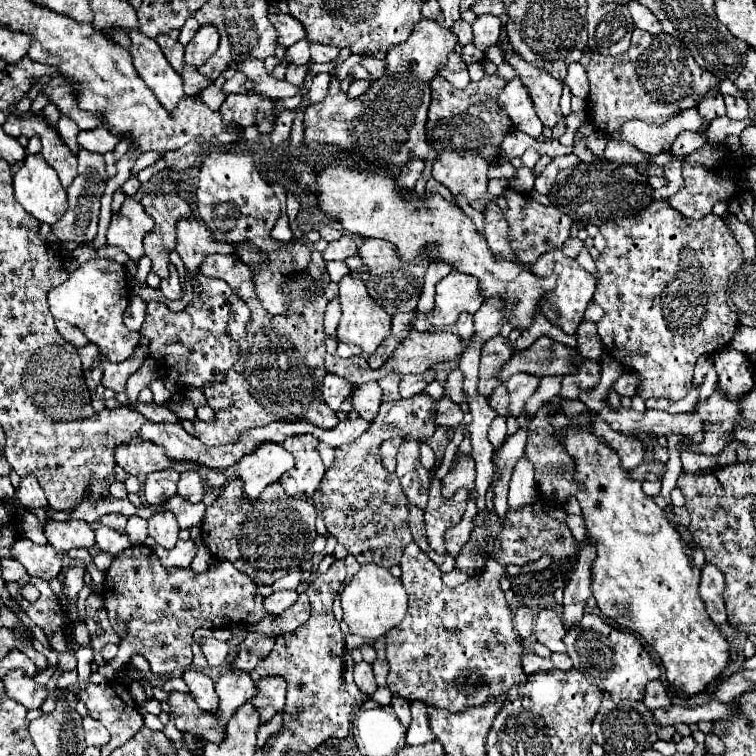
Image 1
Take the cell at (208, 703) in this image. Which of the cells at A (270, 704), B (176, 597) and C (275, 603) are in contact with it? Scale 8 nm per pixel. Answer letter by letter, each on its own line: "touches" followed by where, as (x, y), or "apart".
A: apart
B: touches (185, 669)
C: apart

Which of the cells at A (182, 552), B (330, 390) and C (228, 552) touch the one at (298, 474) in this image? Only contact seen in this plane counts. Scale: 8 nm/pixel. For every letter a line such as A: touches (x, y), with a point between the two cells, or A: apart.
A: apart
B: apart
C: touches (291, 496)

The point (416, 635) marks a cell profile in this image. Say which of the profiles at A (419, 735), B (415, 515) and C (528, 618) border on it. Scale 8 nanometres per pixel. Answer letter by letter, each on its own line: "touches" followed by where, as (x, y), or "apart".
A: touches (420, 700)
B: touches (418, 546)
C: touches (514, 627)

